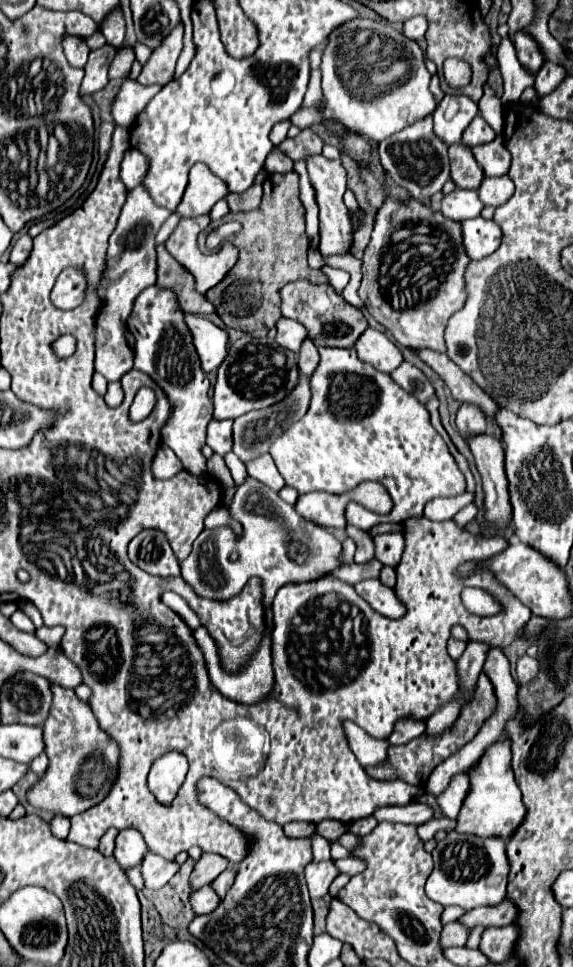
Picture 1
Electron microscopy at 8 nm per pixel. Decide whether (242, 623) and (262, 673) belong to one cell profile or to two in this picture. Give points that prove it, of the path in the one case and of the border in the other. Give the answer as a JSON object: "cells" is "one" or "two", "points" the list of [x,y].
{"cells":"two","points":[[233,674],[241,672],[246,667],[246,664],[255,657],[257,651],[259,651],[260,642],[263,640],[267,630]]}

